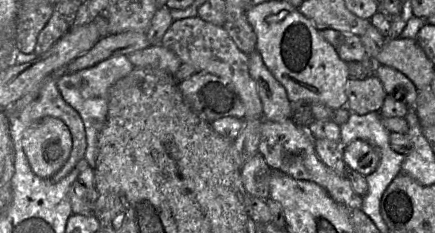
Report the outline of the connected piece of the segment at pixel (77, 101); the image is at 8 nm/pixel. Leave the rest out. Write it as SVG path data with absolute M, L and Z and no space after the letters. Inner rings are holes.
M127 55L110 57L92 67L74 73L64 73L57 80L58 90L67 104L80 115L86 134L87 149L84 159L94 168L97 157L98 135L105 124L108 113L109 90L121 78L128 75L134 66Z

